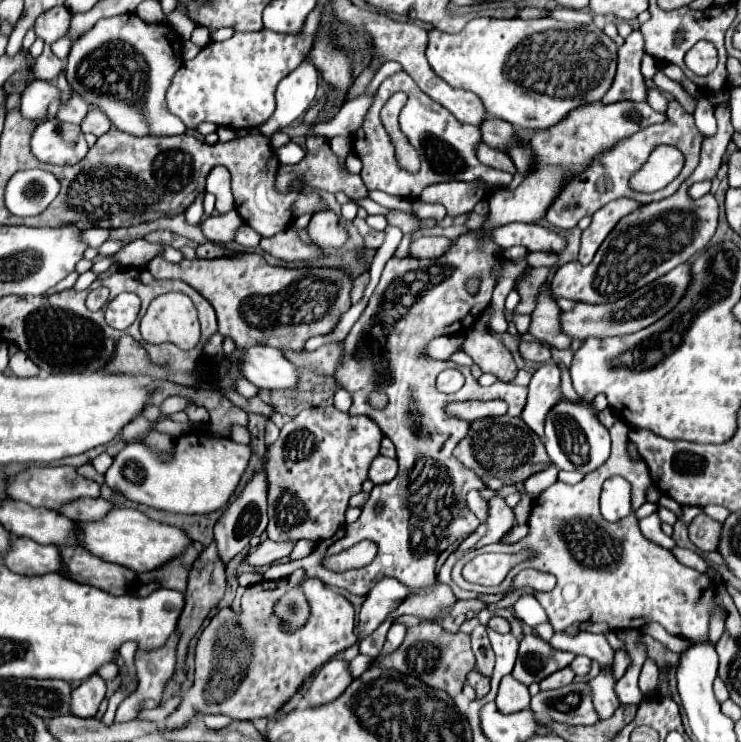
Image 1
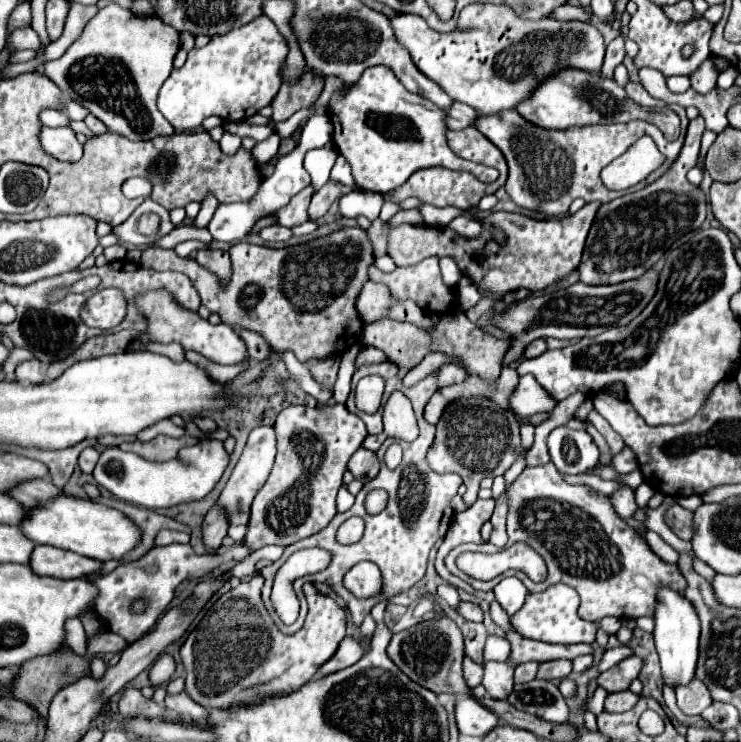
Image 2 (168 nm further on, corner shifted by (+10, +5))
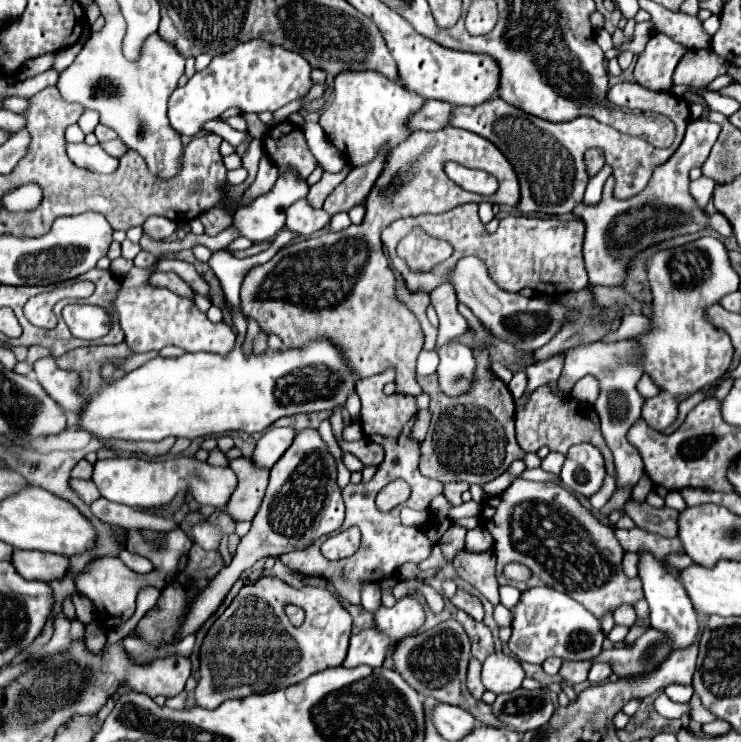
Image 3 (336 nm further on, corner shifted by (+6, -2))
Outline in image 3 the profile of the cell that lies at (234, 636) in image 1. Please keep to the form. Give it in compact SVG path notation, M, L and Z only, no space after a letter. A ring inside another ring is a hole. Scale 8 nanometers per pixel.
M264 573L254 585L244 585L230 607L210 627L200 649L196 703L204 709L216 709L226 699L282 689L328 667L342 665L350 629L350 613L326 587L302 585L294 589L276 575ZM286 603L304 609L306 619L300 627L294 627L284 613Z

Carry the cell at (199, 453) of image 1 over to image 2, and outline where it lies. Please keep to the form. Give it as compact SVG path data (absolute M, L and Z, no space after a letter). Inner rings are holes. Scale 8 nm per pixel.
M204 440L182 448L170 462L146 462L134 452L106 448L94 468L94 480L116 498L144 508L172 508L184 502L196 502L210 494L228 466L228 452L220 440Z

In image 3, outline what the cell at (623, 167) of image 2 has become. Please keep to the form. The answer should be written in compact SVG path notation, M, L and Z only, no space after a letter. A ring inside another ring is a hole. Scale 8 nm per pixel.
M690 121L680 147L666 163L654 167L654 173L642 193L630 199L616 199L613 195L615 178L611 175L603 186L602 199L598 205L580 203L574 207L572 213L580 217L586 225L584 261L592 285L620 285L626 275L626 265L636 253L664 239L696 233L708 227L708 215L698 209L694 197L688 191L688 171L708 159L718 135L720 125L706 121Z

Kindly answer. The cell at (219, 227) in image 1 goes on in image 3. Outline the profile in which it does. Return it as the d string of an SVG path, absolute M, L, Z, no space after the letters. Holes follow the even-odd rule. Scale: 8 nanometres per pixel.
M286 171L284 175L278 177L274 189L266 195L260 195L252 205L248 207L240 207L240 211L236 211L236 217L234 217L234 227L248 239L252 239L254 243L260 243L260 241L266 241L266 239L274 239L276 233L284 227L286 223L286 209L308 195L308 185L306 181L298 179L298 175L294 171Z

